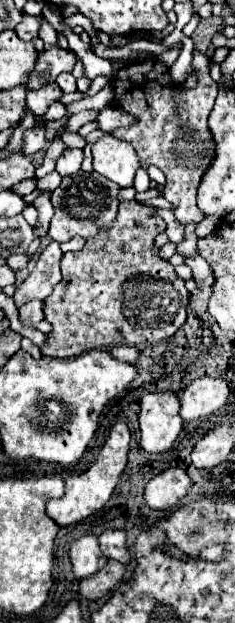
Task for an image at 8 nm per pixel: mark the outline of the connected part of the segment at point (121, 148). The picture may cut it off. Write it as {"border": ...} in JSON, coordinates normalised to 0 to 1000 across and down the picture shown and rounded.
{"border":[[[443,217],[391,233],[400,274],[511,300],[562,300],[570,281],[596,271],[570,239],[477,217]]]}

